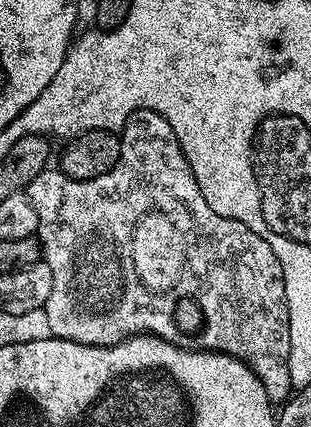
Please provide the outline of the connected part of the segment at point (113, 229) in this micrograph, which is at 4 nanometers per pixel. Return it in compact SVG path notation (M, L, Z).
M138 109L133 117L129 117L120 130L122 154L118 161L104 175L87 181L74 181L67 177L58 167L47 167L26 188L25 193L32 199L32 207L36 207L38 220L38 242L42 245L42 261L52 271L52 292L48 295L46 314L51 334L62 337L66 341L75 341L85 345L119 345L130 337L149 335L159 337L181 349L201 349L216 353L226 353L230 357L240 359L264 383L264 391L270 402L282 403L291 396L290 376L288 375L288 299L284 291L284 271L280 267L280 259L276 259L276 251L256 231L252 231L244 223L231 217L221 217L208 207L196 179L192 175L192 167L168 123L151 109Z

